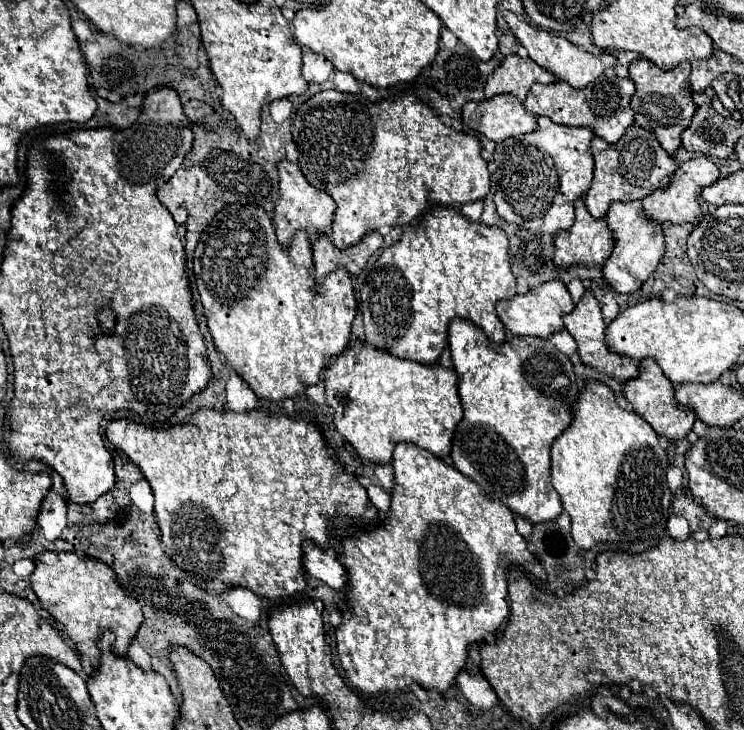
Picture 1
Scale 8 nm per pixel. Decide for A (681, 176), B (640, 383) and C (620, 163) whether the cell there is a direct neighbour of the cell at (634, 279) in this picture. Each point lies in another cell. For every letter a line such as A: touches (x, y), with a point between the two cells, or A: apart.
A: touches (648, 217)
B: apart
C: touches (620, 201)

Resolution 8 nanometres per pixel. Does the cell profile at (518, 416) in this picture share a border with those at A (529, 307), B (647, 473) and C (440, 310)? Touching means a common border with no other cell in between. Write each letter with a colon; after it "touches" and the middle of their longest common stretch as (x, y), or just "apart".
A: touches (531, 337)
B: touches (551, 446)
C: touches (476, 326)

